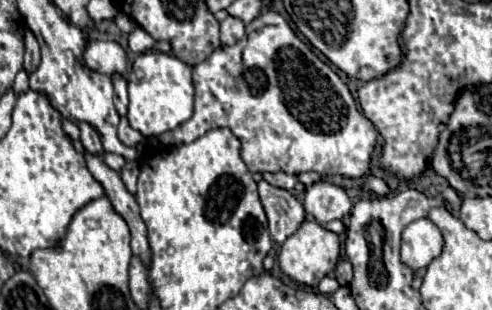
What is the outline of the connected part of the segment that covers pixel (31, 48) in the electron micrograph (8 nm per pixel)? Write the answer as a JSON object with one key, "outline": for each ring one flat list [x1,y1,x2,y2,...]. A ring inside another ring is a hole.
{"outline":[[30,30,24,34,24,70,32,72,40,64,40,48,36,44,36,38]]}

